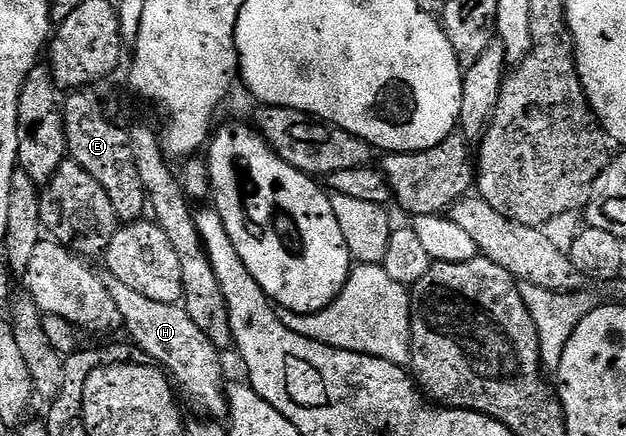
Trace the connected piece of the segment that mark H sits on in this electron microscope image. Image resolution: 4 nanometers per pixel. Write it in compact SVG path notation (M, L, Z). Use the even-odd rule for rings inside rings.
M112 279L109 284L107 284L106 290L110 296L111 306L114 308L114 311L114 306L116 306L116 311L118 314L120 314L120 319L122 322L124 322L124 327L126 330L128 330L129 337L132 338L133 341L136 342L137 345L140 346L141 349L144 350L150 358L153 359L153 361L151 360L151 362L155 364L157 368L163 369L165 372L167 372L167 374L170 376L171 382L175 384L175 386L179 388L180 391L181 389L184 390L185 397L188 398L189 401L192 402L193 405L201 411L202 414L213 415L214 418L222 418L223 420L225 416L229 414L229 408L228 396L226 394L226 382L224 383L224 367L222 364L220 364L220 356L222 356L221 352L218 350L218 348L215 347L214 344L209 342L209 340L207 339L207 335L204 334L198 326L194 325L194 321L192 321L191 317L188 316L185 308L180 305L168 306L162 305L161 303L158 303L156 301L150 301L149 299L142 297L140 293L134 293L134 289L126 289L126 285L122 285L122 281L118 281L117 279Z

